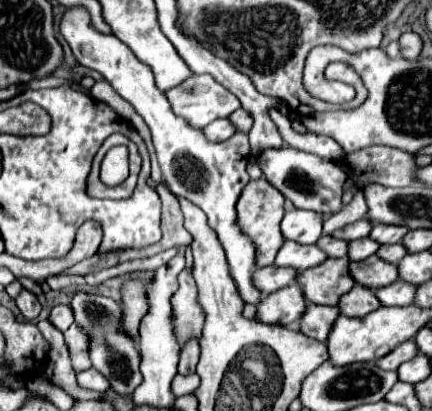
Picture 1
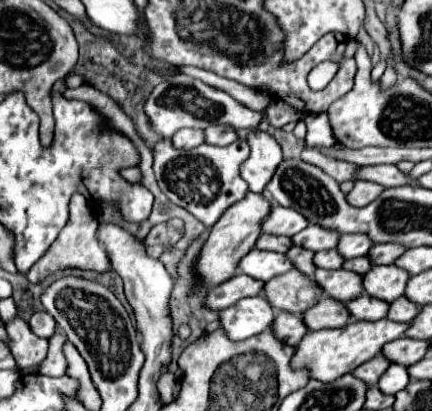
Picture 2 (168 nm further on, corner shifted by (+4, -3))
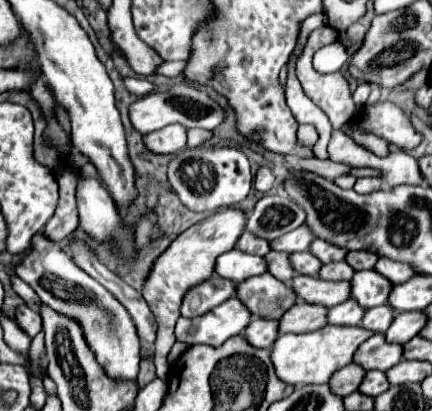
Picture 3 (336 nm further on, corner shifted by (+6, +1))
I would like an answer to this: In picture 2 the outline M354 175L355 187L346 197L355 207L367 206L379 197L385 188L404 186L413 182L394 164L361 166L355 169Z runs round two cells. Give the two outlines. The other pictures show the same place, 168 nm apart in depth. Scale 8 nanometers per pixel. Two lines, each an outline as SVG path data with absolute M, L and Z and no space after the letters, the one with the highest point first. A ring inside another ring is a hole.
M394 164L361 166L355 169L354 175L356 181L376 182L385 188L404 186L404 184L413 182L406 173L401 172Z
M359 180L355 181L355 187L351 189L349 194L346 194L346 197L347 201L350 201L353 206L364 207L379 197L383 190L385 190L385 187L382 187L376 182Z

